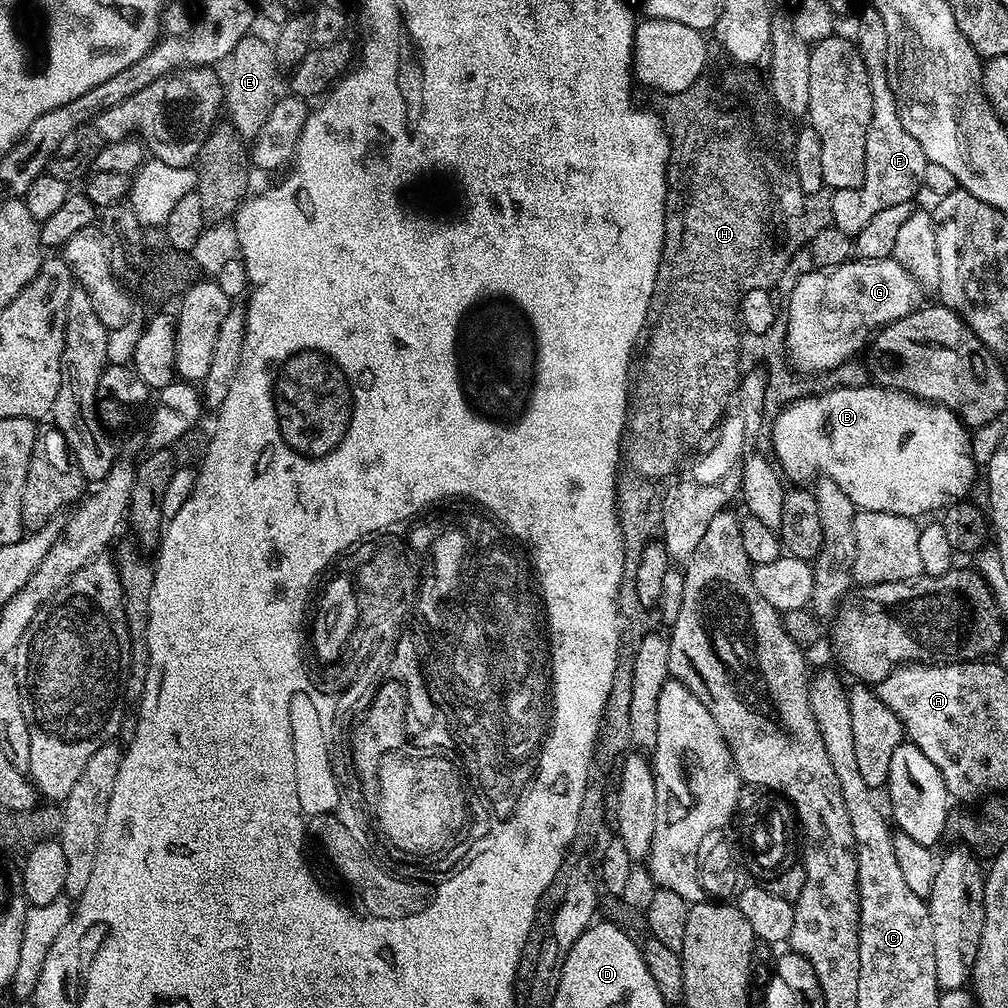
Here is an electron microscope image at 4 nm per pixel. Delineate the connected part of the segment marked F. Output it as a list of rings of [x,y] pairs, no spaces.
[[[879,26],[873,28],[860,28],[854,35],[854,43],[859,48],[866,74],[870,78],[870,98],[872,99],[872,117],[870,118],[870,130],[866,130],[866,162],[864,163],[864,181],[857,188],[835,190],[832,196],[832,220],[831,223],[838,230],[855,234],[879,214],[890,206],[898,206],[898,202],[915,201],[916,191],[924,184],[924,175],[930,171],[930,165],[926,154],[922,154],[922,146],[918,146],[916,139],[909,134],[906,126],[902,126],[902,118],[898,118],[898,106],[894,94],[890,90],[890,82],[886,78],[886,34]]]

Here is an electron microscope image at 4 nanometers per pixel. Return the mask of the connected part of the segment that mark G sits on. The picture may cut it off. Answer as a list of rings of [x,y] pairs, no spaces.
[[[891,256],[877,260],[853,258],[842,266],[811,271],[797,278],[786,308],[791,317],[786,352],[804,374],[828,372],[846,363],[881,328],[910,315],[921,303],[920,285]]]

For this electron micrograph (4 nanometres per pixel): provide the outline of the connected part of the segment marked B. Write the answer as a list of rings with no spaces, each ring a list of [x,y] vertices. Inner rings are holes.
[[[871,386],[872,388],[836,388],[833,392],[824,392],[821,396],[816,396],[817,394],[809,394],[806,396],[801,396],[799,398],[793,399],[791,402],[784,405],[781,408],[780,413],[771,421],[772,423],[772,452],[771,455],[774,457],[775,463],[778,465],[779,471],[783,473],[785,477],[789,481],[792,482],[800,482],[803,476],[812,476],[815,477],[819,474],[821,477],[833,480],[834,482],[838,482],[838,486],[842,486],[842,490],[846,490],[846,494],[850,498],[850,502],[854,502],[856,504],[857,509],[863,510],[865,512],[885,512],[886,514],[898,514],[899,516],[910,516],[913,518],[921,518],[920,516],[924,516],[927,512],[932,512],[935,508],[938,510],[943,509],[945,506],[951,504],[953,501],[963,501],[965,497],[968,496],[968,487],[971,486],[972,483],[976,480],[976,460],[972,457],[972,444],[968,441],[968,435],[970,435],[969,429],[965,426],[963,422],[961,422],[958,417],[956,417],[952,411],[948,408],[944,408],[941,404],[930,404],[927,400],[919,400],[916,396],[911,396],[910,394],[906,394],[905,392],[899,392],[897,388],[881,388],[879,386]]]

